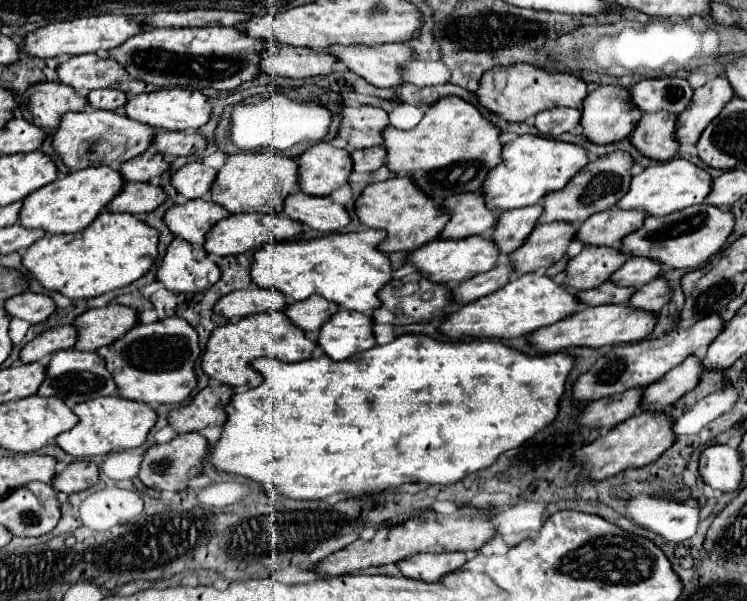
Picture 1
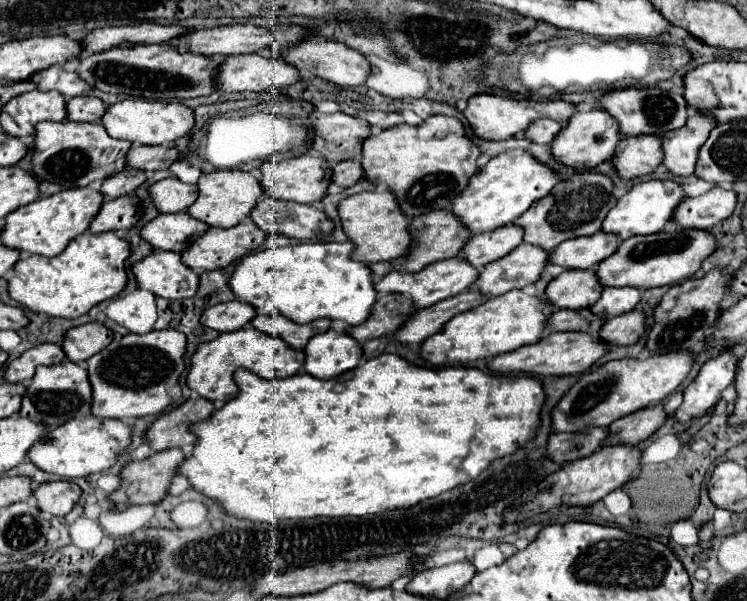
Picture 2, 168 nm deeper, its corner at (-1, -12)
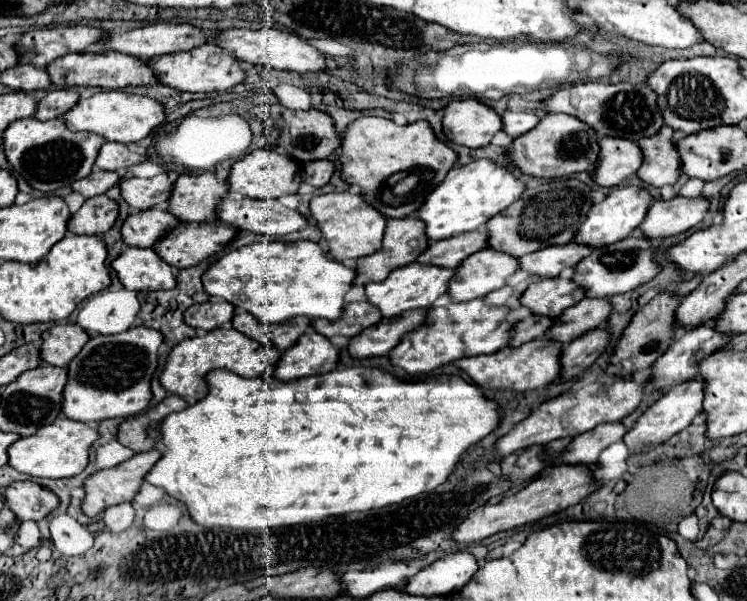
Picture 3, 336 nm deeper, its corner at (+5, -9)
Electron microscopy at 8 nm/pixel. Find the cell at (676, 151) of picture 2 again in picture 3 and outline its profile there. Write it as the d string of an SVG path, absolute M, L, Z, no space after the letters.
M662 127L656 137L642 137L638 147L644 153L638 179L656 189L664 185L676 185L680 177L680 155L674 145L672 129Z

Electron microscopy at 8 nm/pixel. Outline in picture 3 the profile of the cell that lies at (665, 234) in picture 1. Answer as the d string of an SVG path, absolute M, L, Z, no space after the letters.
M630 235L614 245L606 245L602 249L594 249L588 257L584 257L576 269L574 269L574 283L584 289L588 299L598 299L598 297L612 297L620 295L626 291L632 291L658 273L658 265L654 263L654 243L642 235Z

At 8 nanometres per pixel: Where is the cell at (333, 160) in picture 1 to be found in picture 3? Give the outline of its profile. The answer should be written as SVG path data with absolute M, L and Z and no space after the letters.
M256 149L232 165L226 181L232 193L240 193L250 199L278 199L280 195L296 193L298 185L302 183L302 173L294 159L280 155L276 149Z

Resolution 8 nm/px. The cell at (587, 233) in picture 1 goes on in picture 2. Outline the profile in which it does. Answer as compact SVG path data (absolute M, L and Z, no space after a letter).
M596 232L592 236L562 242L554 248L548 262L564 268L596 268L604 258L616 252L616 246L620 246L616 236L608 236L608 232Z

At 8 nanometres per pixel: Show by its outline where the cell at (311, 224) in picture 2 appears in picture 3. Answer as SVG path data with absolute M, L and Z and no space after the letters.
M224 197L216 205L216 217L236 229L246 229L262 235L288 235L306 227L306 219L292 209L282 207L278 201L266 199L230 199Z

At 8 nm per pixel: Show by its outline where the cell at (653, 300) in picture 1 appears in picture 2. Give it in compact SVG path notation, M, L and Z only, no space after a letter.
M634 308L632 312L608 318L604 328L600 330L600 338L614 346L628 346L636 344L644 332L646 332L646 314L644 310Z

